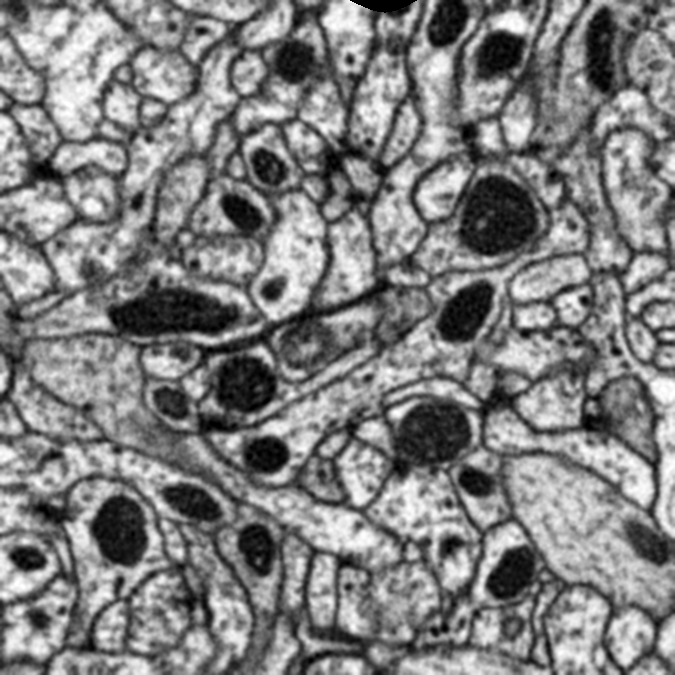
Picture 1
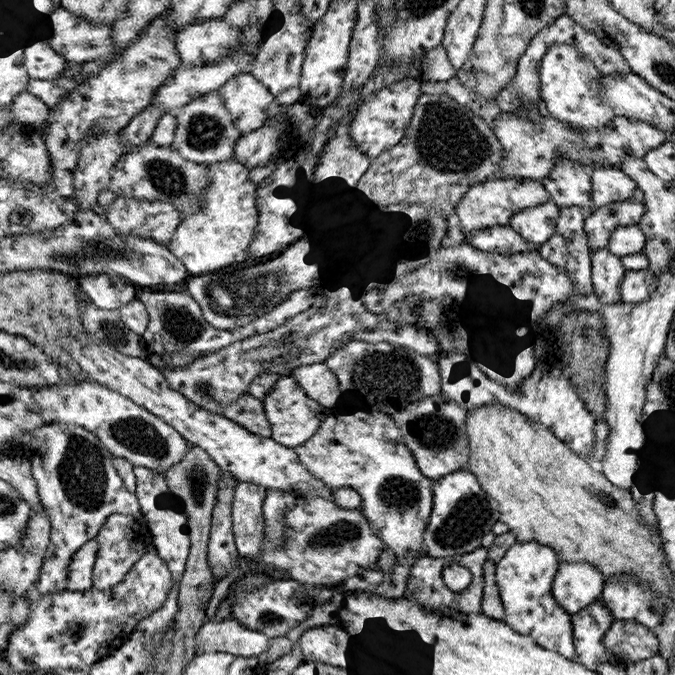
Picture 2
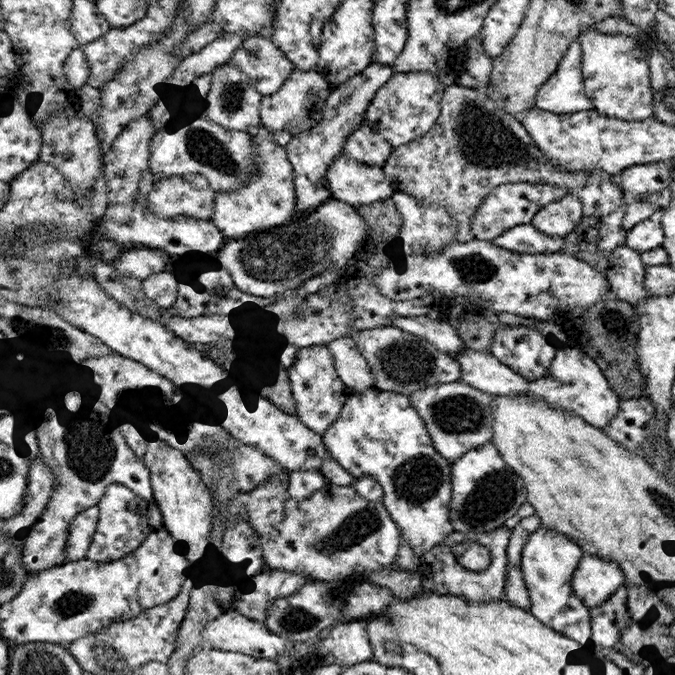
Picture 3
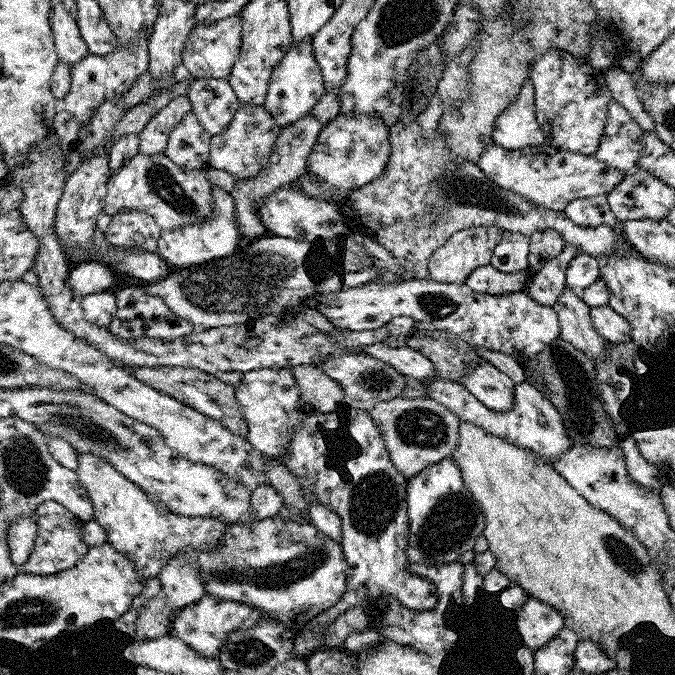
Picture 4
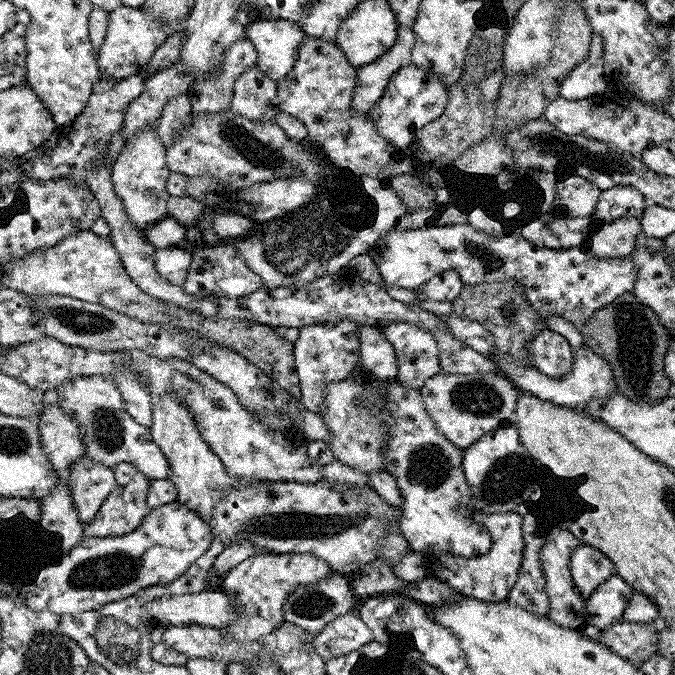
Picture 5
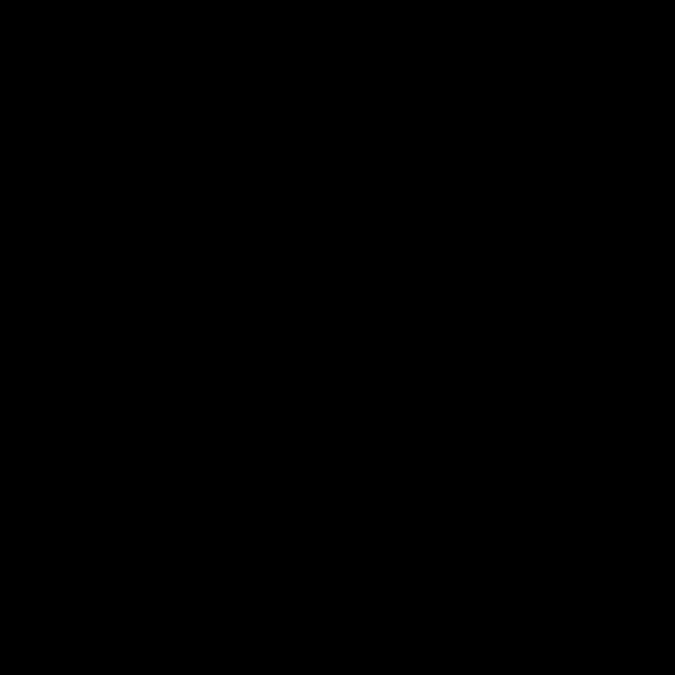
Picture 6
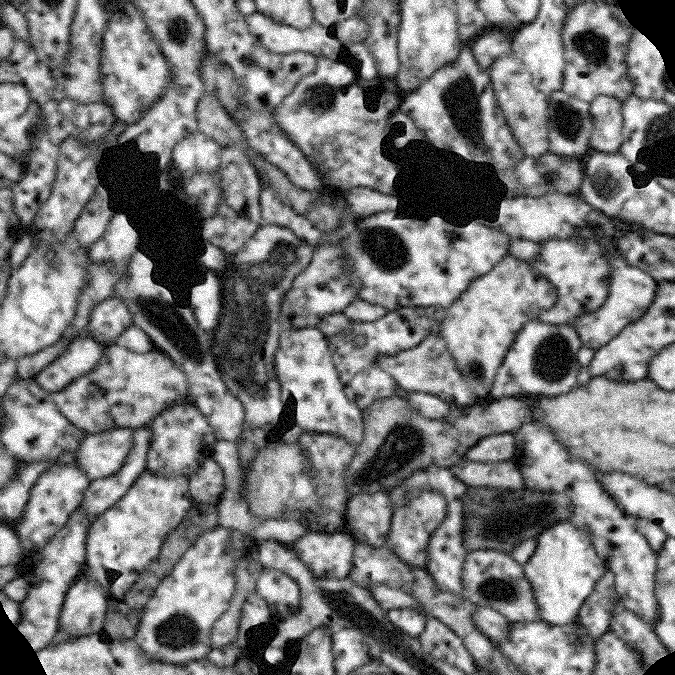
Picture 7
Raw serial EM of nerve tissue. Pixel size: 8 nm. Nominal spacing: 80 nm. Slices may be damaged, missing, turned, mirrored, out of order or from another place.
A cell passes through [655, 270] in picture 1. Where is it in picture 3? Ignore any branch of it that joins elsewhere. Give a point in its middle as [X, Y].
[642, 180]

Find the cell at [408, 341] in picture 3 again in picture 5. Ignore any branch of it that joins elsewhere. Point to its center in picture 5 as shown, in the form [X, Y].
[418, 354]

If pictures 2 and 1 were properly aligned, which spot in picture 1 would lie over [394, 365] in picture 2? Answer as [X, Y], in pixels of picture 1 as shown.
[445, 423]

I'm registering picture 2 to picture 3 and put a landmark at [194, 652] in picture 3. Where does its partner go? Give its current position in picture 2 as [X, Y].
[181, 659]

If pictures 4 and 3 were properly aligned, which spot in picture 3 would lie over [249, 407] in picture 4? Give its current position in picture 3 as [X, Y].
[291, 385]

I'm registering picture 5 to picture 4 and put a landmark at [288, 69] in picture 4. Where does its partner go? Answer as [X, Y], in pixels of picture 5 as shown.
[364, 10]

